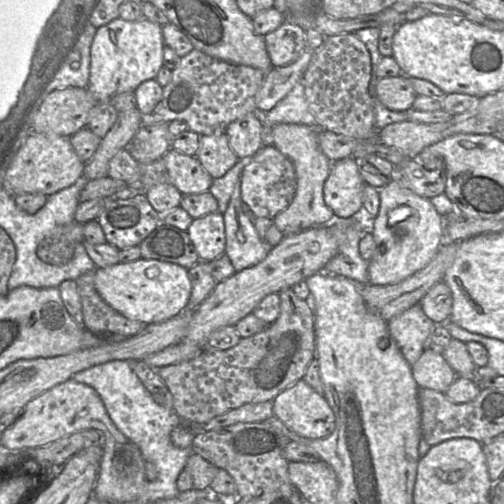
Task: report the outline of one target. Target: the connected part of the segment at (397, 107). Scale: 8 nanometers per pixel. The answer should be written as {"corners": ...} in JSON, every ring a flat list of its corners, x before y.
{"corners":[[399,74,396,77,378,79,376,86,375,86,376,97,389,110,392,110,392,111,408,111,408,110,410,110,413,106,413,102,417,96,417,93,415,92,409,78,414,78,414,77,409,77,404,74]]}

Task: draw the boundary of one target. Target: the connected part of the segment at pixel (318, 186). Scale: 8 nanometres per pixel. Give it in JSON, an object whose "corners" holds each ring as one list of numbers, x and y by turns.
{"corners":[[277,124,270,130,270,144,291,160,296,173,293,199,286,209,274,217,273,224,284,235,289,235,332,222,335,219,334,213,325,204,323,198,323,187,332,162,320,148,317,127,302,124]]}

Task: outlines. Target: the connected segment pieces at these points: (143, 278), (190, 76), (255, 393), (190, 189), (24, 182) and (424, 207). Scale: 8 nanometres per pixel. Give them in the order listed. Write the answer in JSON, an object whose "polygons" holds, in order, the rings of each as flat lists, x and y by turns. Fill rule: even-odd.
{"polygons":[[[144,258,96,268,95,287,113,309,145,325,162,323,178,316,186,310,191,295,188,269,178,264]],[[193,49,187,55,181,57,178,67,172,70,170,82,163,87,161,101,151,113,142,115,142,125,154,125,169,123,173,120,182,120,187,123,189,130,199,135,224,132,227,125,232,121,249,112,256,111,255,97,265,74,266,72,260,69,225,62,197,49]],[[291,288,278,293,280,314,262,332,241,338,228,350,204,347,193,359,156,369,173,397,173,410,183,423,204,425,216,416,249,403,274,400,282,391,304,378,310,362,315,358,314,312,310,301,298,298]],[[170,148,163,160,170,183,182,195,199,194,209,190,213,178,204,170,196,156,189,156]],[[35,133,21,146,9,163,3,178,3,187,9,195,39,193,50,196,71,186,82,176,85,163,73,149,70,137]],[[393,178,379,191,378,214,369,221,375,241,374,253,368,262,369,284,397,284,423,269,444,243,445,224,429,199,423,198]]]}

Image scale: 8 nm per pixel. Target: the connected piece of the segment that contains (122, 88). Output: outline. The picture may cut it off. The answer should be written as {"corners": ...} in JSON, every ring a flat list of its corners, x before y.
{"corners":[[120,17,97,29,92,46,87,89,98,102,110,102,117,94,133,91,144,81,155,79,163,66,165,47,162,26,147,20,126,21]]}

